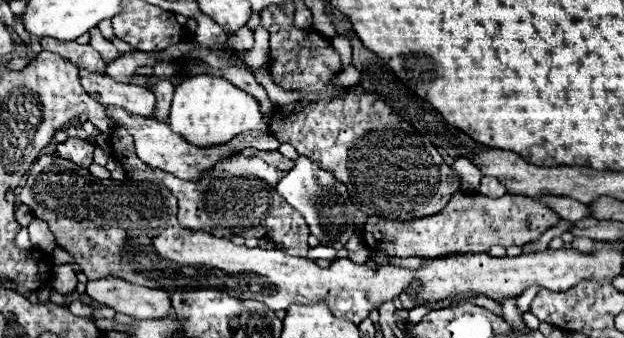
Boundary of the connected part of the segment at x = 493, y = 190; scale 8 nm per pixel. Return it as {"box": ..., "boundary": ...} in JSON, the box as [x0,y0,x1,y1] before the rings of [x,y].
{"box":[478,177,506,199],"boundary":[[[482,177],[478,193],[486,195],[486,197],[492,197],[492,199],[498,199],[498,197],[502,197],[506,191],[504,191],[504,185],[502,185],[498,179],[492,179],[492,177]]]}

